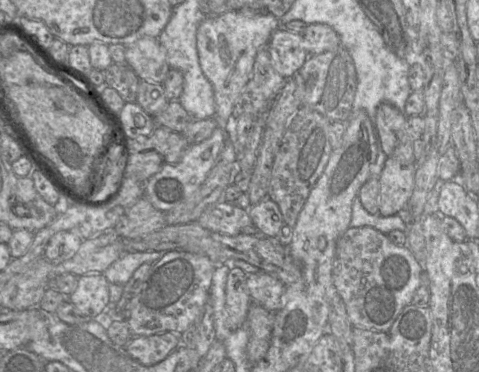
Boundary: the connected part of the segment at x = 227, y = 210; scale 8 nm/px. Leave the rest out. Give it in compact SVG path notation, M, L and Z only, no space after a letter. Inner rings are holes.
M219 201L208 207L197 220L197 223L212 232L229 236L236 236L240 233L259 233L253 225L247 209L226 201Z

